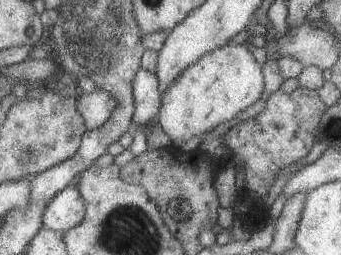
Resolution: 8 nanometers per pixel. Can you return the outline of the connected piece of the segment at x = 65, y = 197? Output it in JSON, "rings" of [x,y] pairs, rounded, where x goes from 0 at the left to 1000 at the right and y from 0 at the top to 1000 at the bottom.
{"rings":[[[217,722],[158,765],[132,839],[138,894],[194,910],[226,890],[252,851],[252,784]]]}

